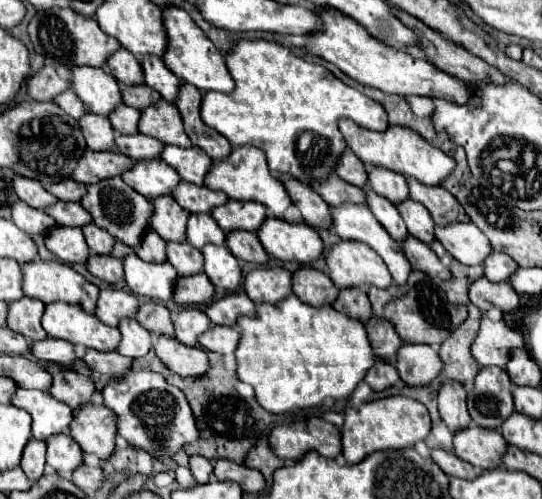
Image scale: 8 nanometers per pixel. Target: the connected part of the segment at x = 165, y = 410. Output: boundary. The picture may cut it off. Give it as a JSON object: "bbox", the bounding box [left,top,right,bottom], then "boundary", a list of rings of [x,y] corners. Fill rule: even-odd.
{"bbox":[101,371,199,461],"boundary":[[[129,371],[125,377],[109,381],[101,395],[103,403],[117,415],[117,433],[125,437],[129,445],[145,449],[155,459],[169,461],[185,443],[199,439],[199,429],[185,395],[175,385],[167,383],[161,373]]]}

